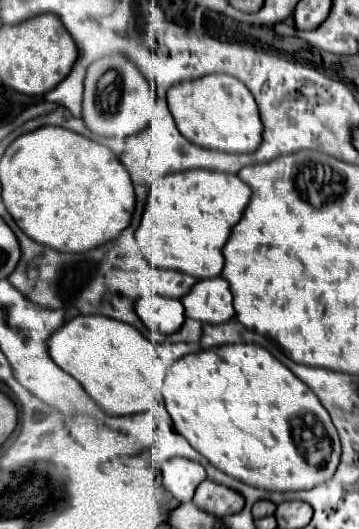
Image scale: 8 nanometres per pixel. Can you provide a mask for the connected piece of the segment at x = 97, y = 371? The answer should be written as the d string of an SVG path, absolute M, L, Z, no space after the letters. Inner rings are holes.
M76 316L48 338L48 354L112 416L158 412L158 408L164 408L162 384L166 368L158 362L154 344L130 324L104 316ZM70 330L74 332L72 338L68 336Z

